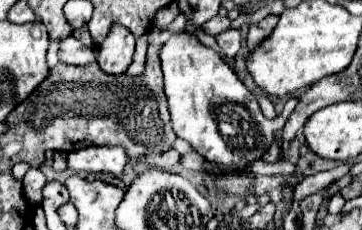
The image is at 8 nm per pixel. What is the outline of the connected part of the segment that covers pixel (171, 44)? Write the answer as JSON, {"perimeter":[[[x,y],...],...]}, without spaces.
{"perimeter":[[[173,34],[159,50],[159,60],[177,138],[187,140],[205,160],[223,164],[225,170],[229,166],[243,168],[247,162],[259,160],[275,140],[273,132],[283,128],[289,118],[279,114],[279,118],[267,120],[255,96],[237,78],[233,68],[213,48],[201,44],[195,34]]]}

